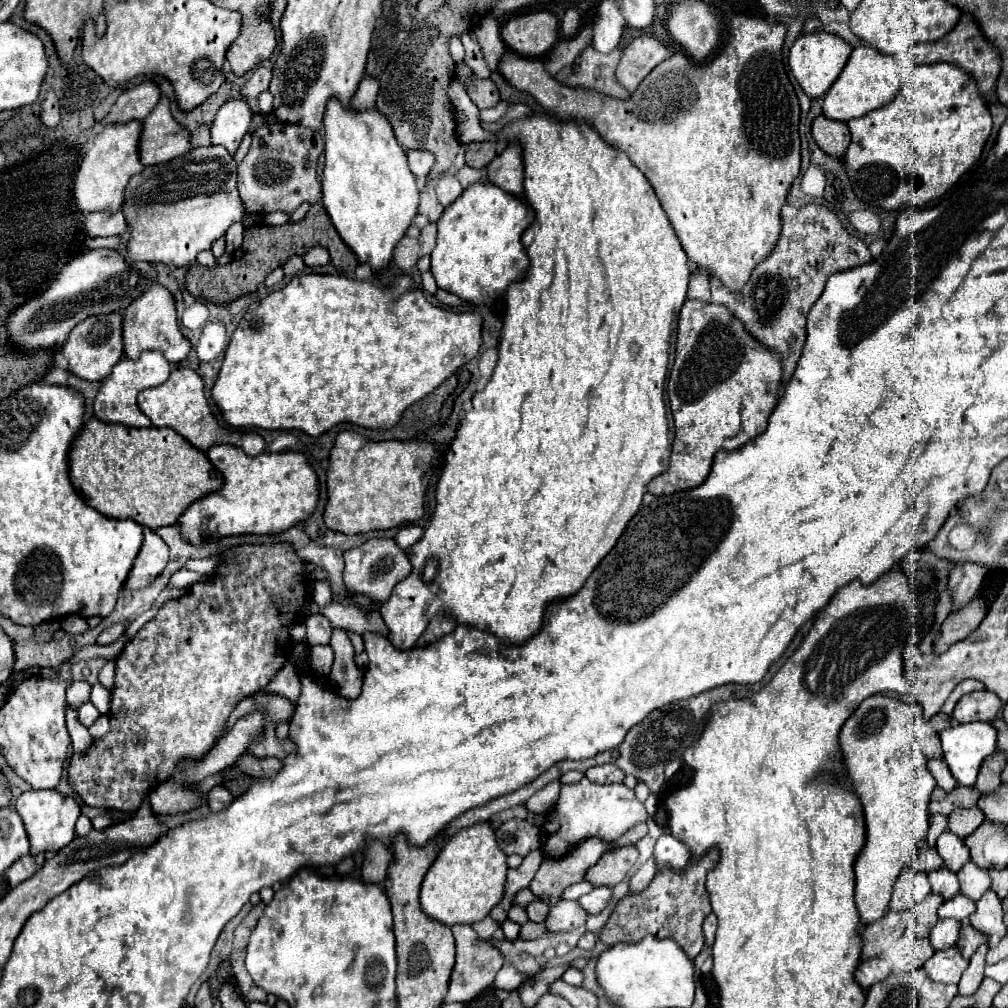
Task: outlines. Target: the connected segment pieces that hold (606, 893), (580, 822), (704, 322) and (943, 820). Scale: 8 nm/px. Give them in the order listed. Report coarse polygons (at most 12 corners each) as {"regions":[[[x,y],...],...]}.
{"regions":[[[600,886],[578,900],[588,914],[600,914],[612,890]],[[562,784],[540,828],[542,854],[588,838],[614,844],[644,804],[624,784]],[[686,300],[675,438],[648,492],[700,486],[764,432],[780,356],[724,306]],[[930,816],[928,846],[934,848],[946,830],[946,816]]]}

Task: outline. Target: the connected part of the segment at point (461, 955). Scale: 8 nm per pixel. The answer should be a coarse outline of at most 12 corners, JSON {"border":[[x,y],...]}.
{"border":[[454,924],[456,964],[442,1004],[466,1004],[504,958],[468,924]]}

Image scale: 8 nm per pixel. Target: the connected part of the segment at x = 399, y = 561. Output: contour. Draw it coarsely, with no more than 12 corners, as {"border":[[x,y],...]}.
{"border":[[392,538],[344,552],[346,592],[378,608],[412,570]]}

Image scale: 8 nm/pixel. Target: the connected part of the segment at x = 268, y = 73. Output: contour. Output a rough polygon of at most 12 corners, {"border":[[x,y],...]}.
{"border":[[266,66],[254,70],[244,96],[256,100],[268,90],[272,70]]}

